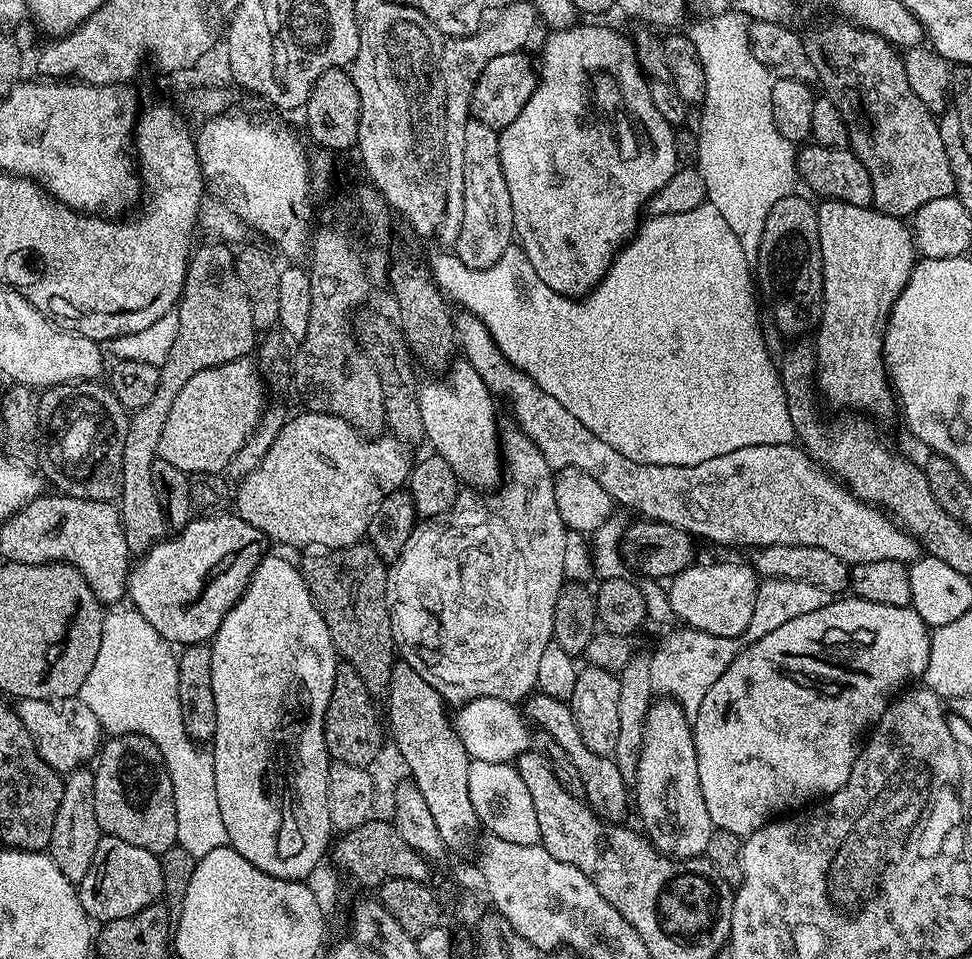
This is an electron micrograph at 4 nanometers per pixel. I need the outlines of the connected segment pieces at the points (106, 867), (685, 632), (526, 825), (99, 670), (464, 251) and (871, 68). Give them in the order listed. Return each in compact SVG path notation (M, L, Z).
M101 835L98 850L94 850L94 862L90 862L86 878L79 880L78 891L82 910L89 921L130 918L130 914L146 910L146 906L157 903L164 896L160 856L150 850L142 850L142 846L130 846L130 842L122 842L122 838Z
M687 626L679 630L681 632L670 633L657 646L656 653L651 653L650 682L653 693L664 698L671 697L689 718L695 718L706 690L710 690L710 686L726 674L730 662L734 662L740 653L742 644L735 636L715 636Z
M472 760L468 765L468 781L470 782L470 802L476 811L476 819L481 825L488 827L493 836L506 842L518 842L522 846L540 843L538 830L538 814L534 814L534 798L530 798L530 790L526 790L526 782L511 764L498 762L482 762Z
M133 608L122 609L105 615L99 652L87 667L86 680L77 695L86 706L90 707L90 710L94 711L101 727L107 733L111 735L138 733L158 745L161 761L171 776L171 785L174 786L175 814L178 819L177 845L186 849L191 856L200 859L212 850L228 844L226 826L222 823L222 812L218 807L212 754L207 749L200 751L201 747L182 730L178 696L176 696L178 666L175 649L142 618L139 611Z
M474 119L466 122L466 150L462 153L462 230L455 242L454 254L467 268L494 266L494 262L498 262L498 258L502 258L514 244L514 206L510 206L510 190L502 174L499 145L497 129L482 126L482 122Z
M848 22L836 23L840 24L806 36L808 57L814 62L819 83L824 83L829 93L856 92L856 105L846 112L850 147L870 170L876 211L911 218L926 202L946 198L955 190L937 117L910 90L901 53L893 45L876 32Z

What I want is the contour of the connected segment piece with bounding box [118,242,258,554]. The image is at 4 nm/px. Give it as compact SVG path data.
M208 242L193 251L188 262L188 277L184 279L184 292L180 295L180 303L176 316L176 337L168 348L168 357L159 365L160 381L154 398L146 402L146 406L135 409L131 413L126 430L126 450L122 450L122 490L118 507L120 520L124 523L126 546L129 553L143 554L151 550L169 535L170 525L164 516L162 502L158 502L158 490L154 490L154 462L158 459L162 430L166 430L166 418L170 418L170 406L174 406L174 398L178 398L182 386L198 374L198 370L210 370L214 366L222 366L226 362L234 362L238 358L248 356L257 347L258 333L254 326L254 314L250 314L250 294L246 294L246 286L242 286L242 278L236 273L236 252L227 243Z

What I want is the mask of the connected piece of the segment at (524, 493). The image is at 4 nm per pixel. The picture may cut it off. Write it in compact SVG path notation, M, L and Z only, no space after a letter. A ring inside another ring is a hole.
M511 426L504 428L502 432L502 460L506 465L506 475L499 485L495 494L485 494L480 490L460 490L457 491L456 500L452 503L450 511L443 516L425 519L417 523L412 529L410 538L406 542L402 555L402 564L400 576L398 576L398 566L388 568L388 587L391 590L400 590L400 580L408 582L408 588L414 590L414 584L420 590L428 590L428 598L434 598L436 602L432 606L440 606L440 624L446 628L442 630L440 636L440 659L437 668L441 670L439 677L443 681L450 682L453 689L465 688L466 691L472 692L473 697L489 696L490 698L502 698L513 702L523 701L525 698L533 695L536 683L538 682L538 665L542 659L542 653L546 650L548 644L553 643L552 631L554 630L554 606L558 602L558 594L564 589L566 579L563 574L562 558L565 557L565 547L568 532L562 522L562 514L558 514L558 501L554 498L554 482L556 481L553 468L550 467L545 458L534 444L519 428Z

